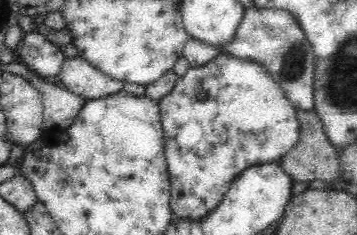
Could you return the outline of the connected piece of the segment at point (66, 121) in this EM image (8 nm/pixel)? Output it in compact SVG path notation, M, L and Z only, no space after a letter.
M38 78L34 87L43 101L43 116L46 125L68 129L80 113L86 100L62 85L55 85Z

